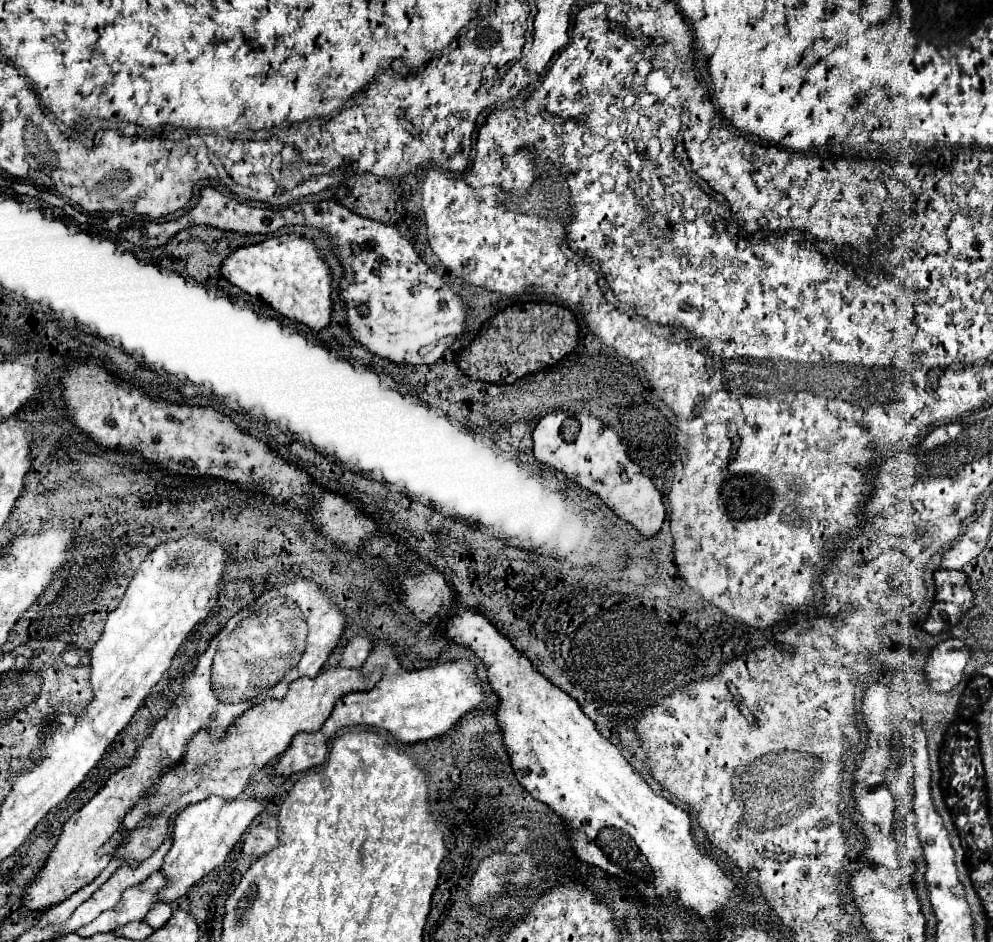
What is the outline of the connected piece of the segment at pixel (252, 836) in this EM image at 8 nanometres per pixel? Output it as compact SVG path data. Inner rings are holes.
M268 816L266 820L262 820L254 828L250 828L242 840L242 844L244 844L242 852L250 858L260 858L260 856L268 854L272 848L278 846L276 828L278 828L276 816Z

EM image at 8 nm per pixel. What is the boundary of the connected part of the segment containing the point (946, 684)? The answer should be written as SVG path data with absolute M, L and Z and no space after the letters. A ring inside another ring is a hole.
M950 638L936 644L926 660L926 682L932 682L934 692L950 692L964 676L964 666L970 658L970 650L962 640Z

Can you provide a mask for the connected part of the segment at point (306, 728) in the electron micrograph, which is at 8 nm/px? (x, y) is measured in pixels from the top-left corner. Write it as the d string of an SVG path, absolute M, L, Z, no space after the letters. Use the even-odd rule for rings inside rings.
M328 668L320 672L316 678L300 678L290 684L284 698L266 698L262 704L246 710L224 734L224 738L212 738L208 730L196 732L192 742L188 742L188 754L184 754L184 762L176 766L176 770L168 770L164 778L160 778L160 786L156 786L156 794L148 798L148 802L140 802L124 816L126 834L116 836L116 860L120 864L138 864L168 838L170 818L190 806L196 804L210 794L216 794L224 800L232 800L240 796L248 784L248 776L260 772L274 756L280 756L288 746L294 734L298 732L316 732L326 722L332 706L338 698L348 692L370 690L376 682L366 682L366 676L358 676L358 670L348 668Z

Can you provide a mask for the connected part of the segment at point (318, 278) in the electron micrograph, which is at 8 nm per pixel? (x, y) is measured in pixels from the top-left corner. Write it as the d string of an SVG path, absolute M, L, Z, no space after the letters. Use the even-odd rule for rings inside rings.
M284 234L260 244L234 250L220 268L222 276L250 296L260 296L276 312L306 324L312 330L326 328L332 314L330 266L318 256L316 246L298 234Z

